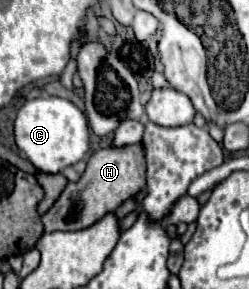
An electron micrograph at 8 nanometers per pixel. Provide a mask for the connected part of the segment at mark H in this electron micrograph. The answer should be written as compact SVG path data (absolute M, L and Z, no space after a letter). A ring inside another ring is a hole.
M108 146L96 150L82 174L74 184L68 184L54 206L42 216L44 232L56 230L84 230L114 212L120 204L134 198L146 186L146 154L144 146Z

